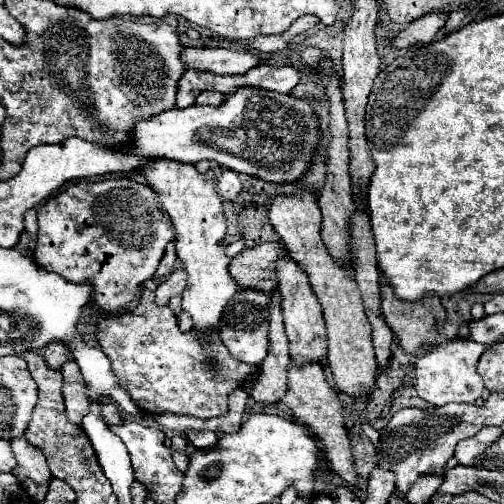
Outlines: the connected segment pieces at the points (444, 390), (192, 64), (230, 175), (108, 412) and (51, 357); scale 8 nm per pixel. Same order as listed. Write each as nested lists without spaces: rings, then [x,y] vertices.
[[[452,339],[446,343],[440,343],[426,351],[416,361],[416,391],[418,397],[432,403],[432,405],[446,405],[446,403],[474,403],[482,391],[484,381],[476,371],[476,363],[480,359],[480,353],[488,346],[476,343],[472,339]]]
[[[184,47],[182,63],[190,69],[218,75],[242,75],[260,63],[260,57],[242,49],[196,49]]]
[[[224,171],[224,173],[220,175],[220,181],[218,181],[218,193],[220,193],[224,199],[232,201],[232,199],[238,197],[240,191],[242,191],[242,181],[240,181],[238,173],[234,173],[234,171]]]
[[[104,405],[102,407],[102,413],[104,413],[104,419],[106,419],[106,423],[108,425],[118,425],[118,421],[122,423],[122,419],[120,419],[120,411],[118,411],[118,407],[116,405]]]
[[[50,343],[46,345],[46,363],[52,367],[52,369],[60,369],[64,361],[72,359],[72,353],[66,345],[62,343]]]

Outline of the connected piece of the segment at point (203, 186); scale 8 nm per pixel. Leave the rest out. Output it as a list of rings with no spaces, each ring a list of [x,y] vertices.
[[[158,159],[142,169],[134,169],[142,173],[148,181],[148,187],[158,193],[160,207],[166,209],[166,215],[172,219],[176,229],[176,253],[188,271],[188,283],[182,291],[182,309],[192,315],[194,329],[208,333],[210,329],[218,329],[222,309],[238,291],[236,281],[228,273],[230,257],[226,255],[220,239],[226,235],[226,219],[222,211],[222,197],[218,197],[214,189],[214,171],[198,173],[194,165],[186,165],[182,161],[166,161]]]

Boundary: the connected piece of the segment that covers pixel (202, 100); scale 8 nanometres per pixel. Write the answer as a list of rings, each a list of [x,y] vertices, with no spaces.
[[[210,89],[202,91],[202,93],[196,97],[196,103],[198,103],[198,105],[220,105],[222,101],[224,101],[224,95],[218,93],[218,91],[210,91]]]

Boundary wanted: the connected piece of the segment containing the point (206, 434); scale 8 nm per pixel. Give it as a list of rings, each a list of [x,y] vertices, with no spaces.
[[[184,431],[182,433],[190,445],[196,449],[206,449],[208,445],[214,445],[218,441],[218,435],[214,431]]]

